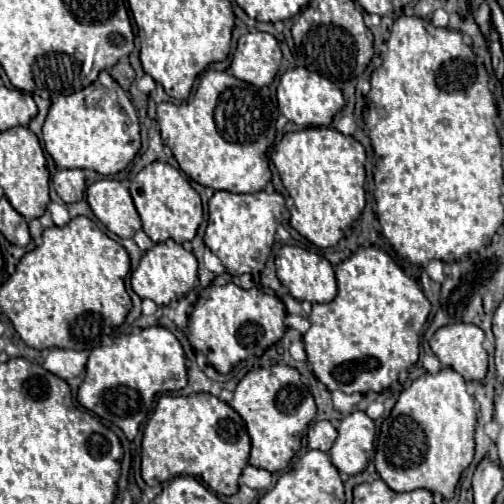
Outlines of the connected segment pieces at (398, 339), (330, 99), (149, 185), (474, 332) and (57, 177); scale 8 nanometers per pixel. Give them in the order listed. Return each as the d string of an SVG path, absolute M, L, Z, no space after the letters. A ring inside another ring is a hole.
M374 246L358 248L348 260L340 262L334 272L338 280L338 296L328 304L314 304L312 314L308 316L310 330L304 334L308 364L312 366L314 376L330 392L342 390L344 394L366 394L388 390L398 380L400 372L410 370L418 362L420 332L430 314L430 302L418 282L408 278L384 250Z
M294 68L286 70L280 76L280 84L277 88L277 101L280 112L298 126L330 126L336 112L342 110L346 104L342 98L342 92L326 78L306 70L306 68Z
M152 162L144 166L130 182L130 194L134 206L142 218L142 230L152 238L152 242L166 242L172 238L182 244L196 236L202 222L202 202L198 192L190 182L168 162Z
M452 324L430 338L430 348L444 368L456 370L466 382L482 380L488 368L484 332L474 324Z
M58 170L52 178L56 194L64 202L78 202L84 196L84 172L82 170Z

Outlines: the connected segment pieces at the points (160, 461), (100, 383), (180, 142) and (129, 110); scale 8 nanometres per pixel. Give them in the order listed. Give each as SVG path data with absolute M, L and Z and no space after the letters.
M204 392L190 396L162 394L144 428L140 474L148 486L158 486L186 474L198 478L218 494L236 494L248 454L250 438L244 420L226 402Z
M162 326L144 328L138 334L114 338L110 346L90 352L86 362L86 378L78 388L78 402L96 416L116 424L128 440L132 440L148 416L156 394L172 392L186 386L184 350L178 338Z
M206 70L200 78L198 90L190 102L178 104L162 102L158 104L158 126L162 132L162 140L166 146L170 146L174 158L180 164L180 170L192 178L194 182L202 186L210 186L214 190L228 190L238 194L250 194L260 192L270 182L272 174L268 168L268 148L274 142L276 136L276 118L278 108L270 98L270 90L246 84L232 74L218 72L218 70Z
M100 72L98 80L84 90L60 96L42 126L44 148L60 168L90 168L102 176L124 170L140 150L140 124L136 108L128 94L108 74Z

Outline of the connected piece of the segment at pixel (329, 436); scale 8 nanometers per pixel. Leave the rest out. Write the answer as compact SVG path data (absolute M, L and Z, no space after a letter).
M326 420L314 422L308 430L308 448L318 448L328 452L334 440L336 440L336 428Z

